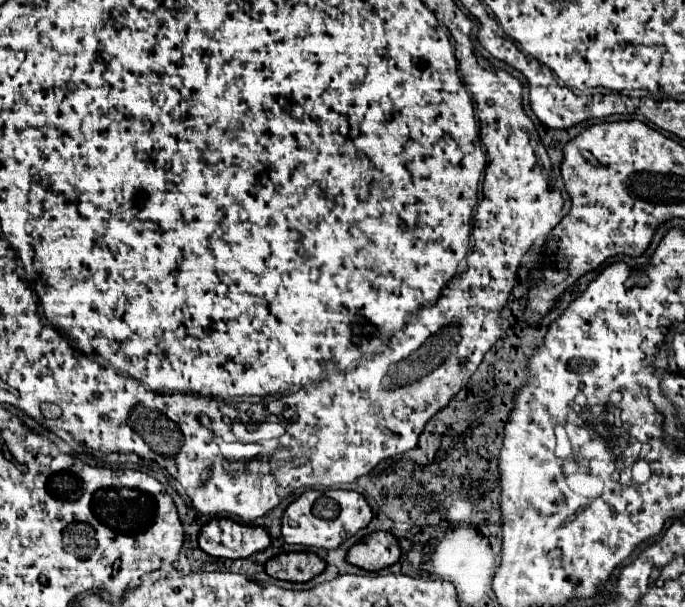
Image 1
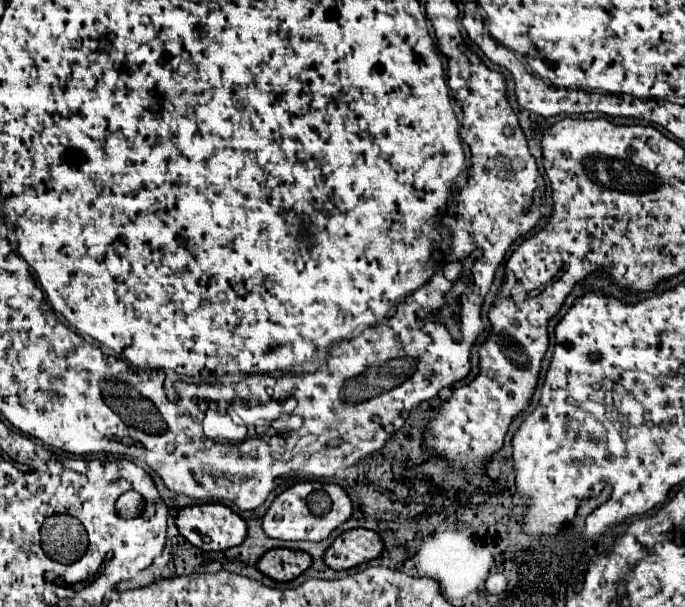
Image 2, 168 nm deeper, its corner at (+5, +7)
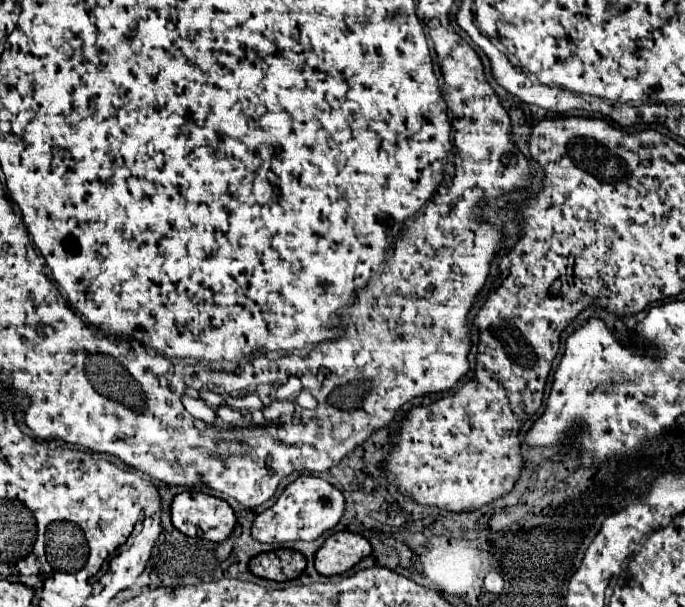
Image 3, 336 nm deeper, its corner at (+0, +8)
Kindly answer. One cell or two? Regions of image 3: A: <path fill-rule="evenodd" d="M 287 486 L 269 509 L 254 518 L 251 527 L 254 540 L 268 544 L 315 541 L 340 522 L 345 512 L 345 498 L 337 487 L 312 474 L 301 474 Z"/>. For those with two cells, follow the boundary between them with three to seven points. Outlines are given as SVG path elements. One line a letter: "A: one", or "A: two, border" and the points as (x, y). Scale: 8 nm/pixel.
A: one

